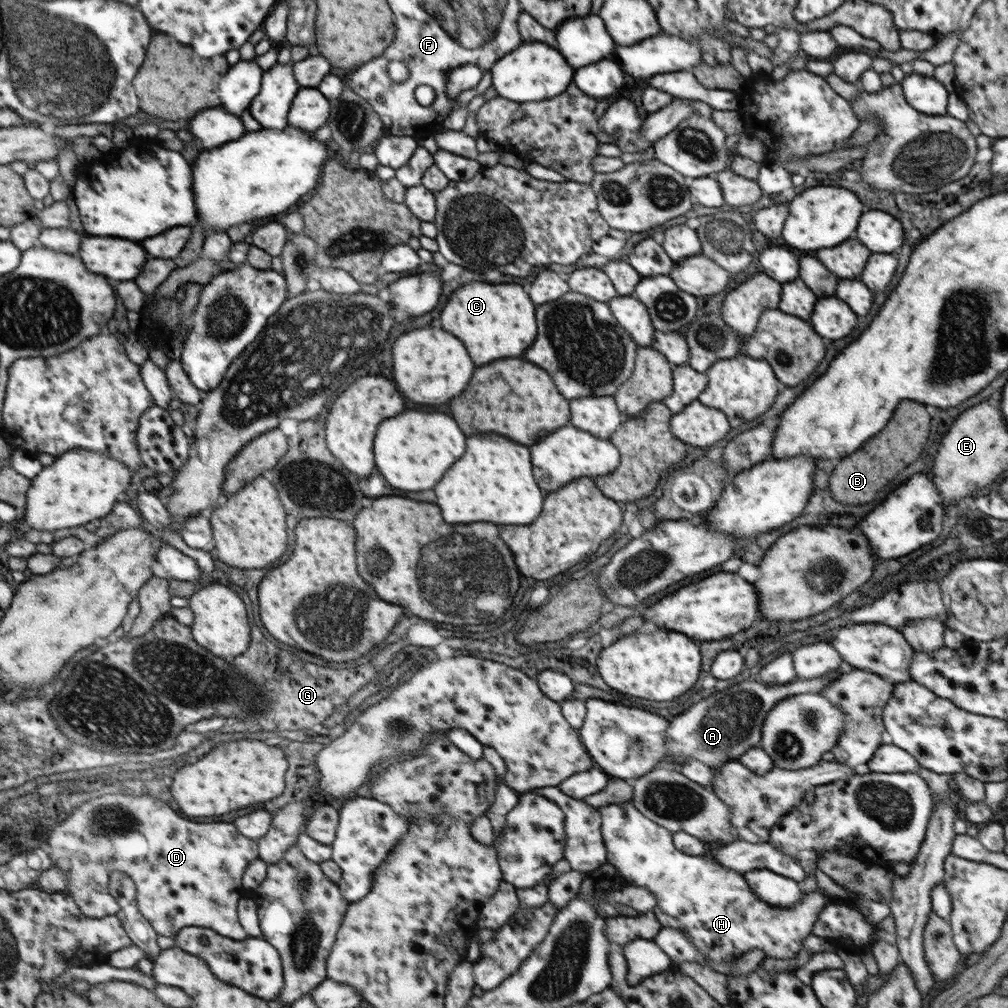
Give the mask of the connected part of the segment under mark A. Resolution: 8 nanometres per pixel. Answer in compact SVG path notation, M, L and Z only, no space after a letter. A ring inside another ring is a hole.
M843 663L838 670L828 674L809 679L794 679L783 686L766 686L760 682L740 682L730 686L728 690L722 690L702 702L696 702L690 706L684 714L676 716L665 732L667 757L671 760L685 761L694 758L700 764L706 764L708 768L722 767L728 760L736 760L748 749L758 746L761 742L762 725L765 724L765 716L776 703L798 694L820 694L841 672L852 671L854 668Z

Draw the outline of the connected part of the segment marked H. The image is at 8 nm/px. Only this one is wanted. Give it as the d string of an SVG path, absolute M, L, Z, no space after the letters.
M618 803L599 806L601 814L601 835L607 850L609 862L619 875L632 886L640 886L649 890L657 897L657 907L653 914L660 921L662 927L678 929L688 935L708 961L721 963L732 957L740 958L748 950L759 948L764 950L767 957L788 960L796 958L803 948L804 939L813 932L814 923L820 911L831 901L822 890L804 893L800 904L792 908L774 908L766 905L749 886L742 873L735 873L732 869L722 866L716 857L704 853L692 856L680 852L673 843L673 832L646 818L633 804Z

